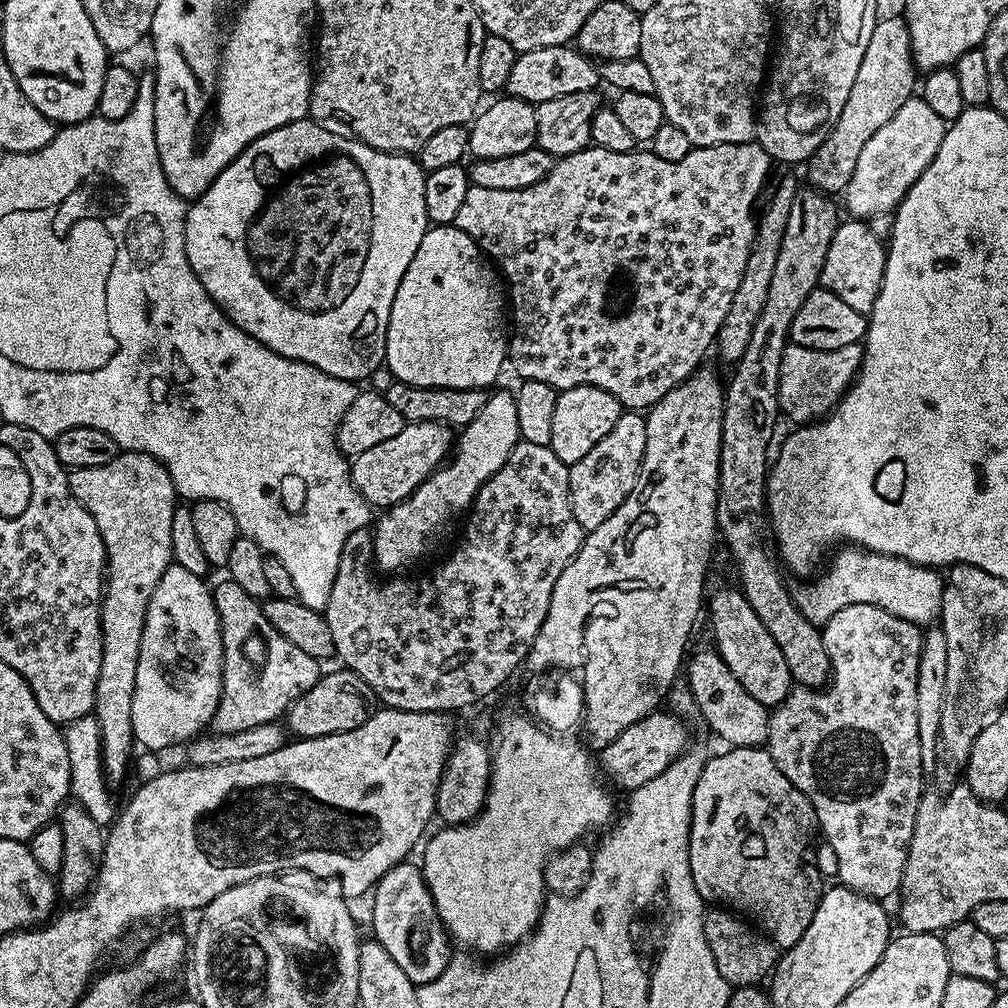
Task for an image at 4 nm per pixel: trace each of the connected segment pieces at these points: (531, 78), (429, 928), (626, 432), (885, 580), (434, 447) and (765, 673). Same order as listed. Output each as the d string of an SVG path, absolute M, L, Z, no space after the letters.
M568 44L546 46L517 55L510 70L507 95L525 100L527 104L550 102L550 98L566 98L566 94L594 92L601 87L599 67L579 48Z
M412 862L395 864L378 881L371 900L372 928L376 931L373 932L374 939L386 950L386 954L390 954L390 958L394 958L394 962L398 962L398 966L402 966L412 984L419 986L434 982L434 978L446 970L448 961L454 955L454 948L426 886L423 871L417 865L415 868Z
M625 411L618 418L614 430L610 430L610 434L606 434L606 438L602 438L602 442L598 442L598 446L586 454L586 458L578 458L578 462L571 464L568 469L570 510L574 510L578 526L585 530L602 526L602 522L606 522L606 518L610 518L610 514L622 506L638 482L640 463L644 461L645 454L646 419L639 411Z
M844 546L837 552L840 553L832 561L827 561L824 576L817 575L808 582L813 584L795 589L794 599L800 613L811 624L823 626L838 610L859 604L878 606L895 616L904 616L906 622L917 626L932 626L939 621L946 580L937 569L913 566L897 556L869 552L859 546Z
M408 422L394 438L355 456L350 464L352 481L369 506L387 510L414 494L414 490L418 490L418 486L422 486L422 482L426 482L426 478L430 478L449 459L453 448L454 432L448 425L438 422Z
M734 586L720 588L713 594L711 591L706 606L710 610L715 649L730 666L731 673L761 704L769 708L781 704L791 692L794 681L782 650L766 630L766 626L763 626L762 620L751 609L744 593Z

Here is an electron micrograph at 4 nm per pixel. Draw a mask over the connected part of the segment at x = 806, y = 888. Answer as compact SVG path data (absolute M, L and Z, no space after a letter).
M729 747L724 751L728 752L714 757L713 760L712 757L705 759L704 769L698 778L698 786L694 786L694 802L692 803L692 817L690 818L690 872L694 878L694 886L698 890L698 894L709 905L723 906L725 909L747 918L776 945L777 949L787 950L794 947L798 938L802 938L802 934L806 934L806 926L810 926L810 922L814 918L814 910L820 905L822 887L820 888L819 882L821 883L821 881L818 879L816 866L808 857L808 843L812 840L812 831L815 833L818 828L816 811L810 806L806 794L802 794L790 782L790 778L786 778L786 774L782 774L782 770L778 770L778 766L772 755L769 754L767 747Z

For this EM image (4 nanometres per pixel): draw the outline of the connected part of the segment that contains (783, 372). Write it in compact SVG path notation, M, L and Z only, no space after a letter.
M788 343L780 367L780 411L796 422L815 422L828 415L840 403L864 360L860 344L842 346L842 350L810 350L806 346Z

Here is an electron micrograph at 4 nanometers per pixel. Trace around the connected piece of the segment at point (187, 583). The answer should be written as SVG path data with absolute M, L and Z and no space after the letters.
M175 562L162 574L162 582L158 582L158 590L150 598L150 606L146 610L146 626L142 630L142 650L138 658L138 678L134 690L134 737L140 740L145 749L161 750L160 748L172 748L175 744L183 745L185 742L201 735L211 725L214 710L218 710L218 702L222 694L222 674L224 673L224 647L222 646L222 634L220 633L220 619L216 613L216 607L212 601L212 593L209 585L204 585L201 577L190 574L190 570L182 570Z

